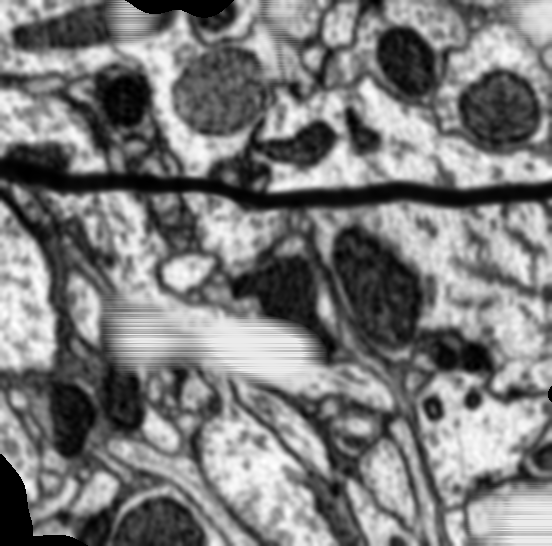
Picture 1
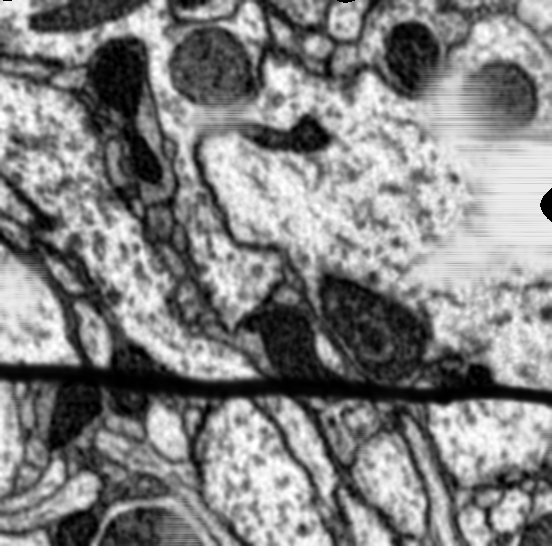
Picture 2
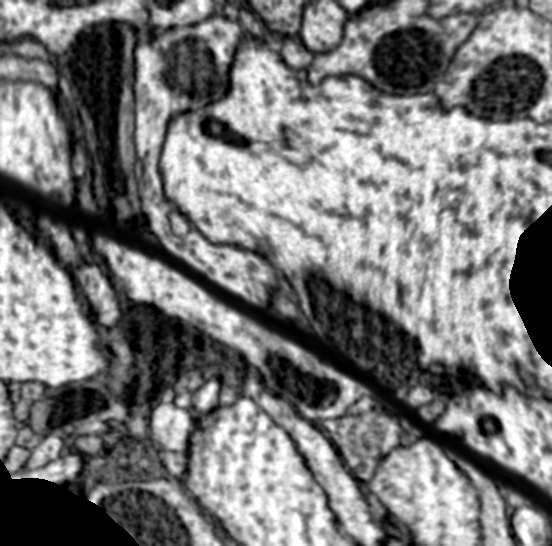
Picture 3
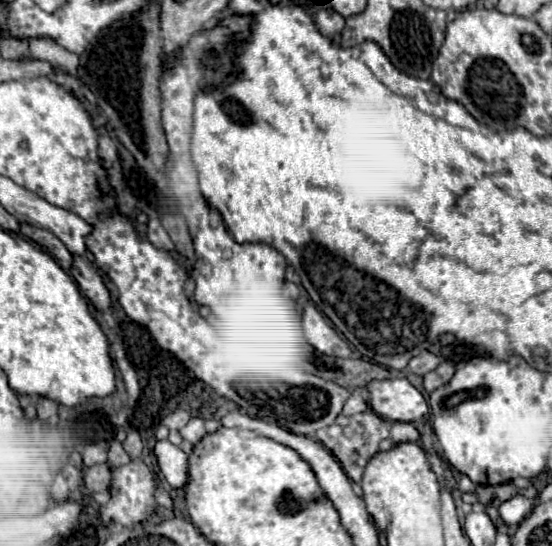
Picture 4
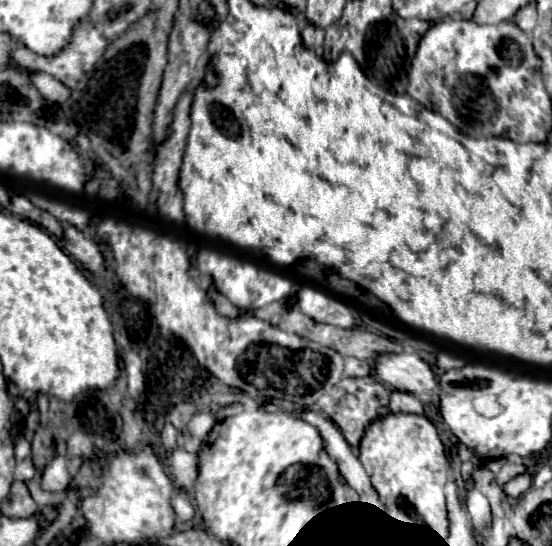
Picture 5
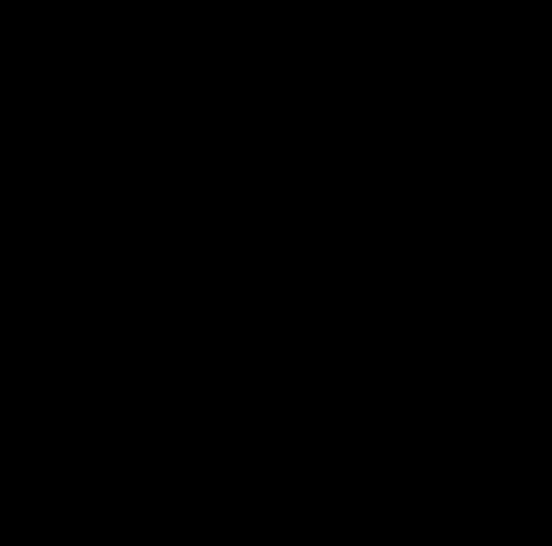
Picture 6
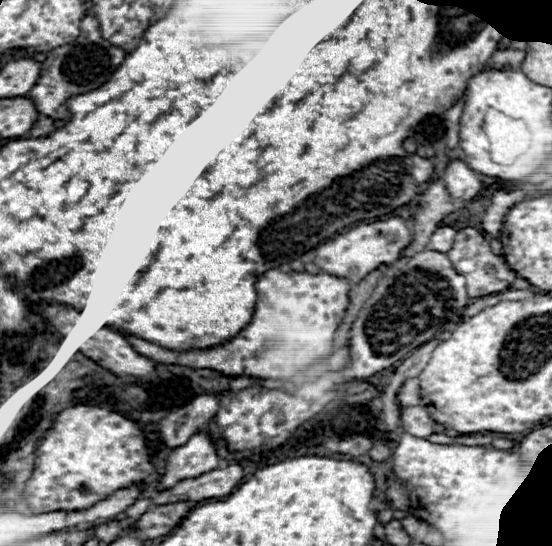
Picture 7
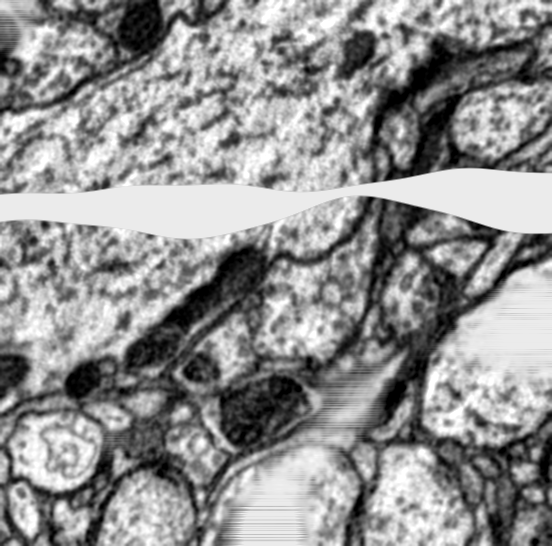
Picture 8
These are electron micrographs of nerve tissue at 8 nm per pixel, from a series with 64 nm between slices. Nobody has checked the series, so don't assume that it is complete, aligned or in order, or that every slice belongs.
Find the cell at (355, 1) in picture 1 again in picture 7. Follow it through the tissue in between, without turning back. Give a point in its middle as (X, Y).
(11, 117)

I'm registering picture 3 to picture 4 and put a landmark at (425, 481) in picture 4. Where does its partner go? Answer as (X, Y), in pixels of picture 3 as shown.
(459, 476)

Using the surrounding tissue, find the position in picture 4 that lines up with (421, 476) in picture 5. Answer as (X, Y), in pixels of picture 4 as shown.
(422, 506)

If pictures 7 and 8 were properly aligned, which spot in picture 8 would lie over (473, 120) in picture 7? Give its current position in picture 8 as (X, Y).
(61, 419)

